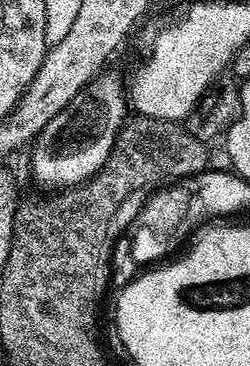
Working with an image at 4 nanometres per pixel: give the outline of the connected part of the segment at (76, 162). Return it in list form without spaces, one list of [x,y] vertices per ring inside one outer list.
[[[105,76],[94,77],[32,142],[33,177],[41,185],[50,185],[50,190],[61,191],[94,177],[111,155],[117,132],[127,120],[127,93]]]

